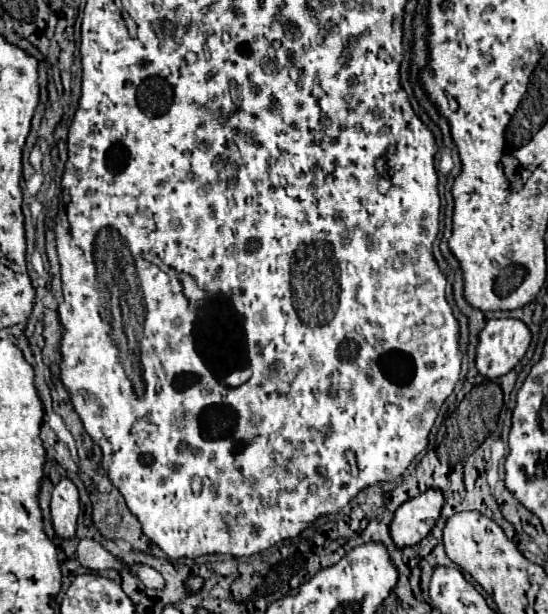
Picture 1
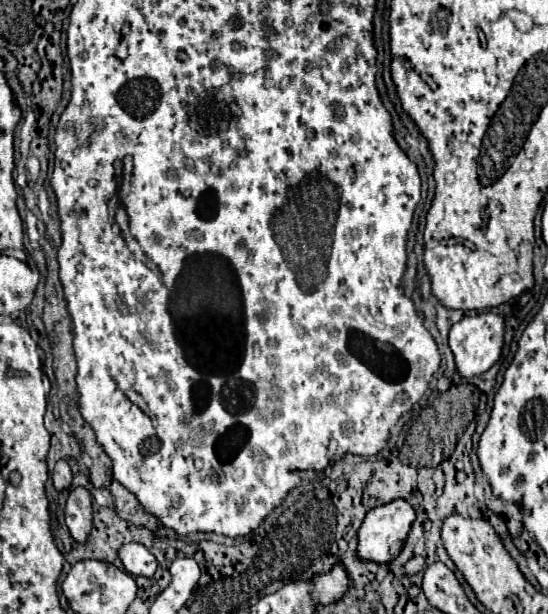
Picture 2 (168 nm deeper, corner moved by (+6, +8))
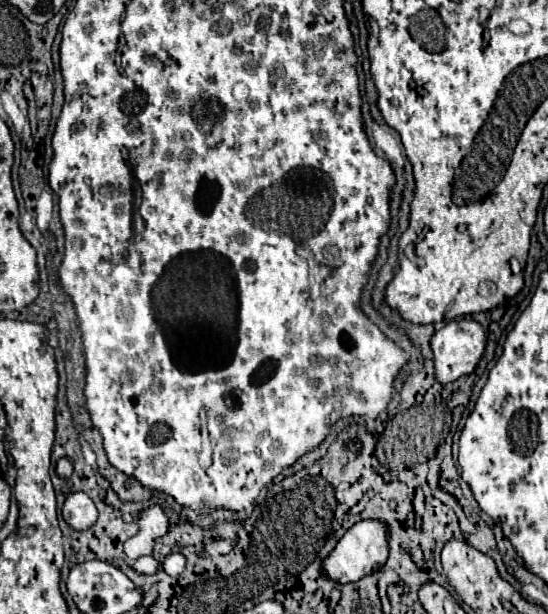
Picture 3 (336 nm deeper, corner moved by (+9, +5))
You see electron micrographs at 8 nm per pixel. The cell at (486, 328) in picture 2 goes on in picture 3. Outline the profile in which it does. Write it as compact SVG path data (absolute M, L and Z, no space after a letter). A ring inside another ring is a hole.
M457 318L457 320L447 322L431 338L437 380L441 384L449 384L449 382L455 382L457 378L461 378L463 374L471 374L475 370L475 366L479 364L479 360L483 358L485 342L487 342L485 330L477 320L473 320L473 318Z

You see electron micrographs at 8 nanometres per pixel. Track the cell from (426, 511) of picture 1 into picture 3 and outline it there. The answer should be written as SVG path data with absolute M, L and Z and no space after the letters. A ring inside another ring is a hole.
M361 520L353 528L347 530L347 534L337 542L333 554L325 558L325 574L329 578L347 584L347 582L357 582L367 574L377 572L389 556L389 526L387 522L381 520Z

